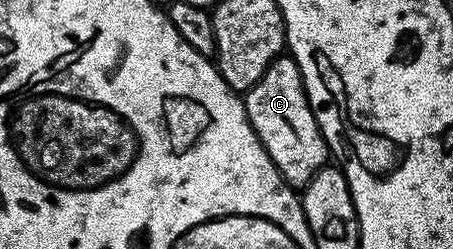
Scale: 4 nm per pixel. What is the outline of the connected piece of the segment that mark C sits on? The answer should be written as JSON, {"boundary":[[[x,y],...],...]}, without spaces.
{"boundary":[[[293,56],[276,57],[267,71],[263,71],[263,79],[259,79],[259,83],[244,94],[243,100],[251,127],[259,135],[267,155],[275,163],[283,179],[293,189],[304,190],[305,184],[325,168],[331,154],[313,108],[309,105],[305,84]]]}

